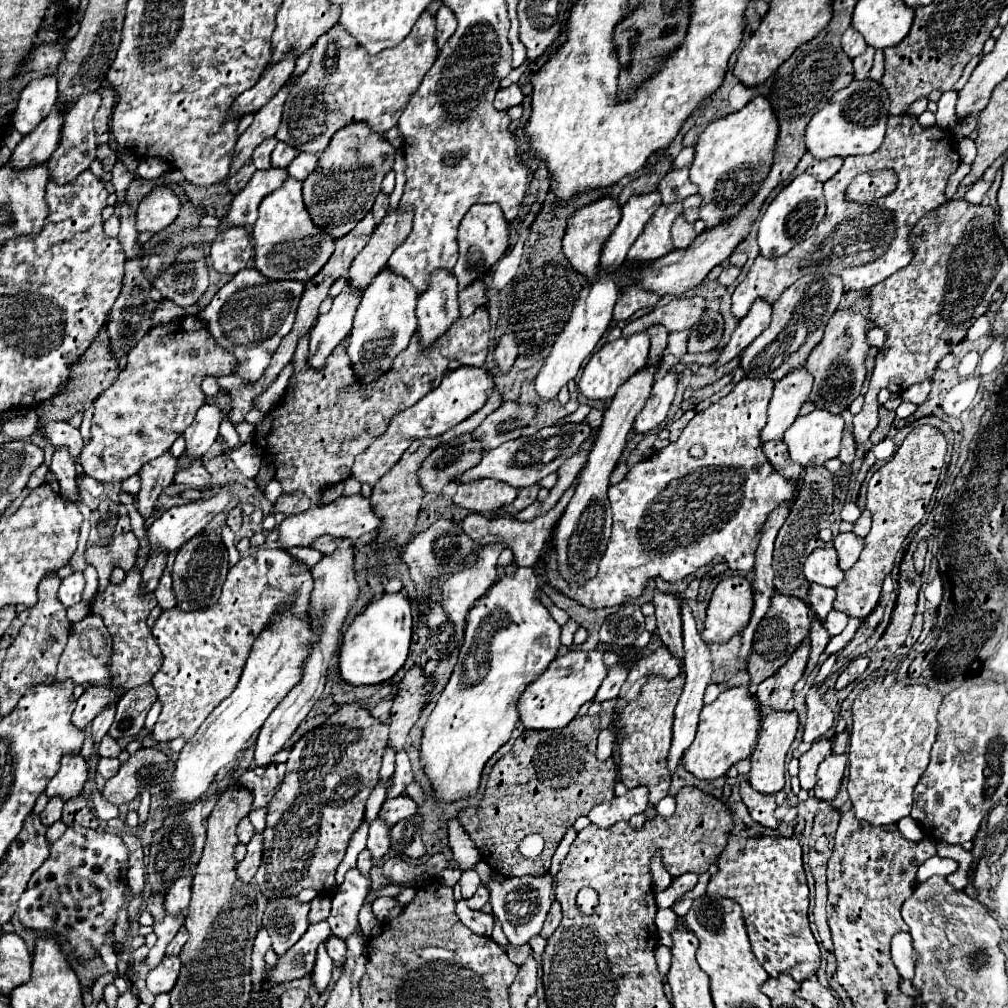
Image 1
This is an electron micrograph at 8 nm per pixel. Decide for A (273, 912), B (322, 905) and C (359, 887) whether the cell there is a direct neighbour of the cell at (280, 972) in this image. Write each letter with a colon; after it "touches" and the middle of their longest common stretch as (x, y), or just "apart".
A: touches (296, 941)
B: touches (318, 922)
C: touches (329, 926)

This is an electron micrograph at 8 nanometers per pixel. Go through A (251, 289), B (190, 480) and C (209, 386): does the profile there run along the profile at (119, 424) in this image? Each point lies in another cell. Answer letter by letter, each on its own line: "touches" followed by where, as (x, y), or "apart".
A: touches (218, 343)
B: apart
C: touches (202, 383)

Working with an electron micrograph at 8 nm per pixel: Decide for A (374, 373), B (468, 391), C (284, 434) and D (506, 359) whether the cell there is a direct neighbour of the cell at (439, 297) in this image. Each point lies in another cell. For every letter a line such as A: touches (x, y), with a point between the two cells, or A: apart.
A: touches (416, 315)
B: apart
C: touches (436, 339)
D: apart

